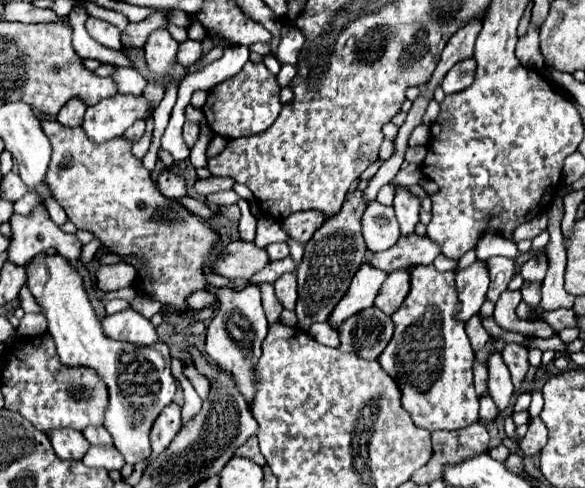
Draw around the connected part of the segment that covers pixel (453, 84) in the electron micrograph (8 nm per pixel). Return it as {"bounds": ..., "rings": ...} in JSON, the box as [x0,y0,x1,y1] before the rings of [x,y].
{"bounds":[442,57,476,95],"rings":[[[474,57],[456,63],[444,77],[444,83],[442,83],[444,93],[448,95],[448,93],[458,93],[460,89],[466,89],[468,85],[472,85],[474,75],[476,75],[476,59]]]}

